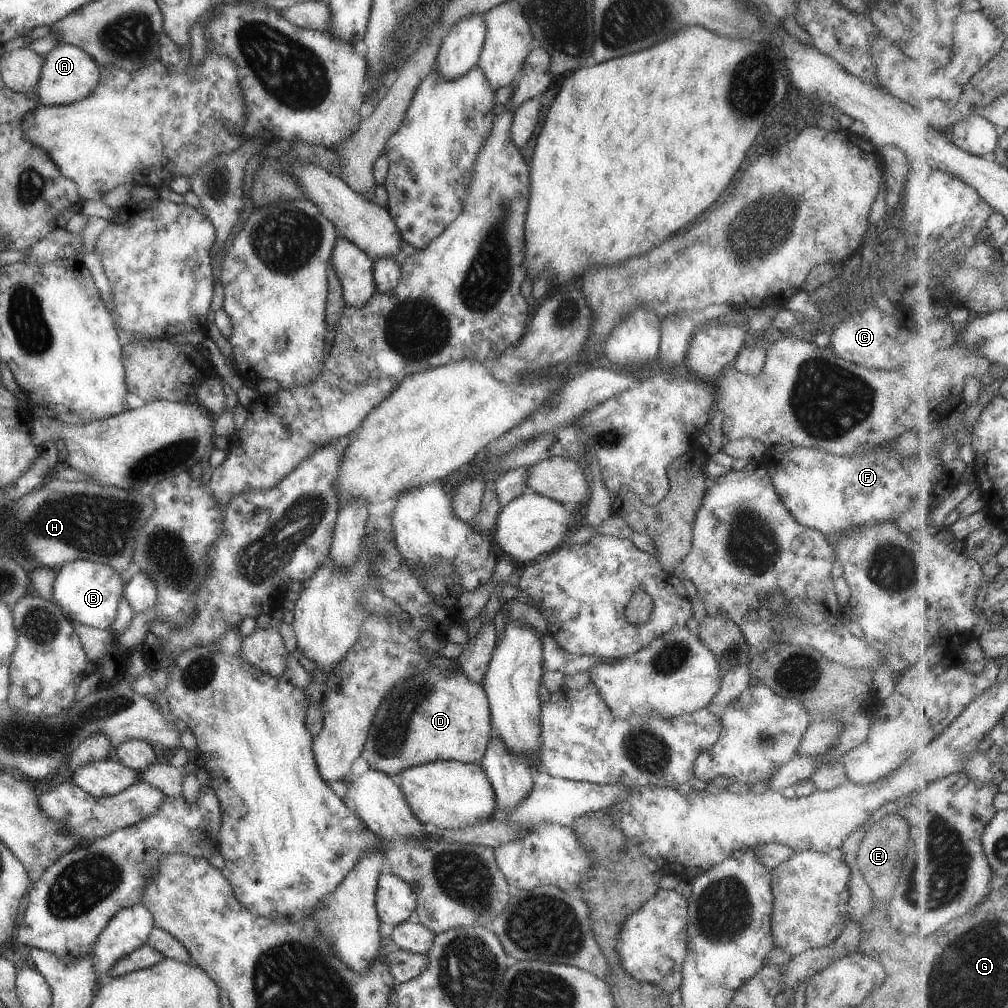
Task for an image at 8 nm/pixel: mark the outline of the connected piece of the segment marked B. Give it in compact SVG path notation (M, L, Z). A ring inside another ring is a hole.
M73 560L63 564L57 576L54 576L51 600L61 608L69 620L83 626L110 630L109 625L116 616L124 584L110 566L88 560Z

